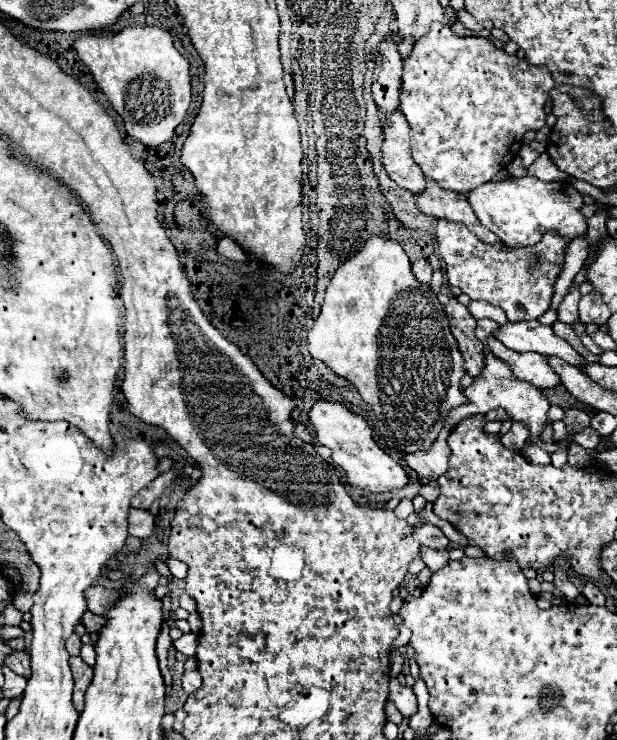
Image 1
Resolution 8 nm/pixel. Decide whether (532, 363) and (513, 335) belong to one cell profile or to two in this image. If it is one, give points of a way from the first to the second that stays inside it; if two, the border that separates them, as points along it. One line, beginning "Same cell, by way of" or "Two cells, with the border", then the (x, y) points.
Two cells, with the border (494, 337), (500, 340), (504, 346), (510, 348), (510, 350), (523, 353), (537, 352), (547, 357)

